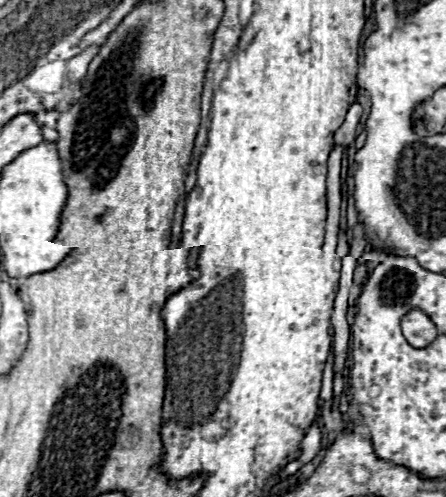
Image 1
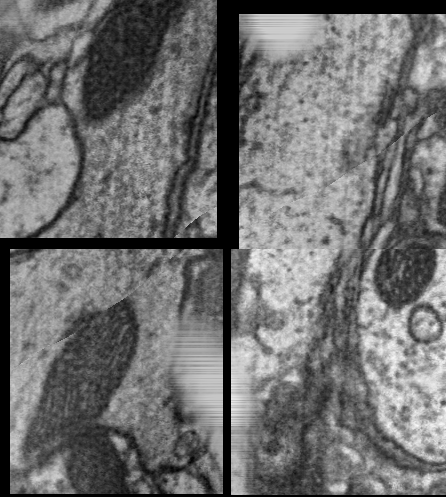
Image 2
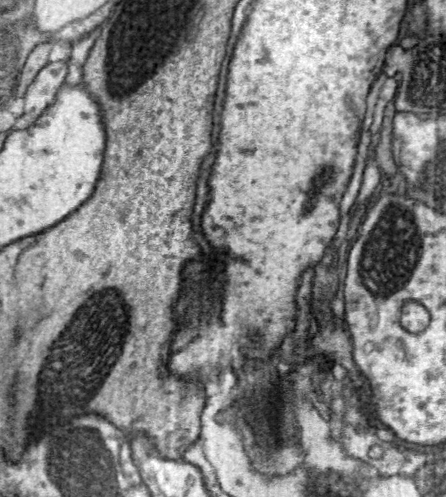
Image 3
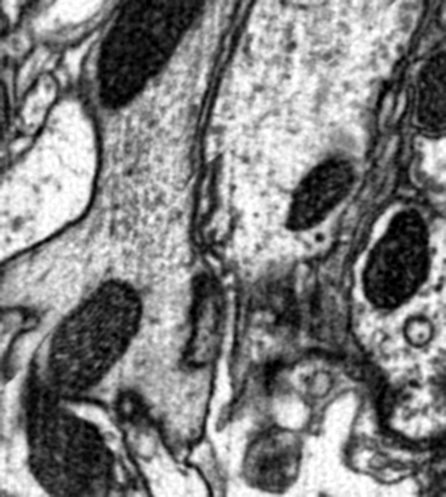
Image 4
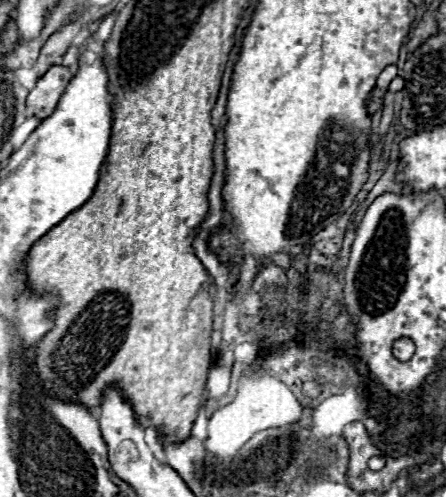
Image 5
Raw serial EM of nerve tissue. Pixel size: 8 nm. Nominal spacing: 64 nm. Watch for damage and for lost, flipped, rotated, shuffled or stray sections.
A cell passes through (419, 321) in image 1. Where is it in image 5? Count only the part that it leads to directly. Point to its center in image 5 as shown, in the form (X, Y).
(404, 349)

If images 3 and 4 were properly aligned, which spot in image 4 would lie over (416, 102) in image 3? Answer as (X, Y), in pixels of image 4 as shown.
(430, 121)

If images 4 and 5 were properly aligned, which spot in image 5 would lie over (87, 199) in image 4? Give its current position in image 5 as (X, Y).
(91, 187)

